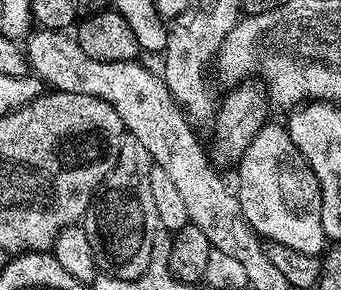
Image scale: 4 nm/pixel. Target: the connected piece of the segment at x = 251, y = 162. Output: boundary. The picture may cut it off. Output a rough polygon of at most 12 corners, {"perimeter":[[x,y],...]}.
{"perimeter":[[286,125],[238,155],[260,239],[322,255],[321,188]]}

